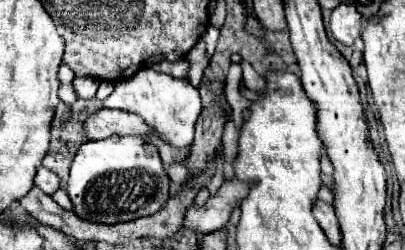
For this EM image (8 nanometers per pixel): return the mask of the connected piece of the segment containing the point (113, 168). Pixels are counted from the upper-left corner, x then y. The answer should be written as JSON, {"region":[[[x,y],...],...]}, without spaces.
{"region":[[[112,135],[108,139],[86,141],[80,145],[70,169],[66,191],[78,217],[96,223],[122,223],[160,211],[170,199],[170,179],[162,167],[156,145],[144,141],[142,137]]]}

